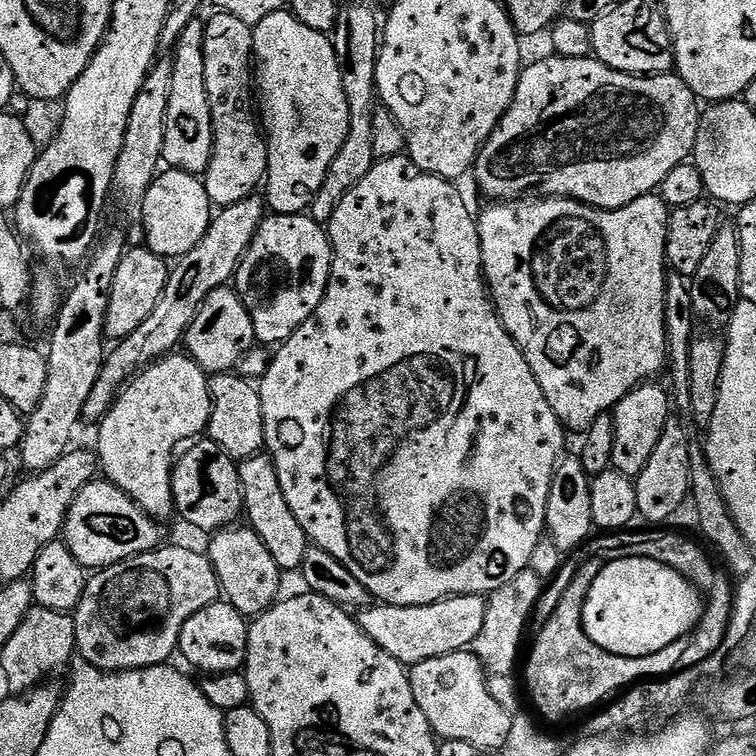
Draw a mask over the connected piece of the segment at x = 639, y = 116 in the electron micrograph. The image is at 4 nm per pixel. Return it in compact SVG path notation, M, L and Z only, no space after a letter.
M548 54L545 60L536 60L525 67L520 73L520 81L516 87L512 101L494 131L488 135L488 140L481 146L476 156L474 177L476 184L492 202L506 200L522 200L525 198L567 198L580 200L583 204L591 204L593 208L621 208L638 198L655 193L660 184L674 170L674 166L685 163L695 153L698 126L702 108L686 82L676 74L657 74L650 77L632 76L629 72L619 72L607 68L601 60L595 58L562 58Z

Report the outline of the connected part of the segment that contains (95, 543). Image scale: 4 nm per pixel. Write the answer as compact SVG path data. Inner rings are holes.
M97 478L90 481L74 498L68 516L64 520L62 539L70 550L70 554L74 554L74 558L78 558L78 562L84 569L99 570L128 560L130 557L138 555L139 552L150 552L153 548L161 547L160 528L161 525L145 514L118 486L114 486L103 478Z

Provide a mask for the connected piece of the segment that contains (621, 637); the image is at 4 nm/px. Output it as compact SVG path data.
M648 557L622 558L610 561L594 578L588 597L585 598L582 622L591 642L597 643L602 650L626 658L642 658L658 650L666 650L666 646L671 644L681 643L699 622L705 603L701 589L678 574L678 570L670 570L670 566Z

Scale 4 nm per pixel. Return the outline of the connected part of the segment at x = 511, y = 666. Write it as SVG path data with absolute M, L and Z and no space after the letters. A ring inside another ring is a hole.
M531 570L519 572L518 575L506 586L491 593L487 597L488 609L486 610L485 621L482 622L482 630L478 638L473 642L471 652L480 659L488 676L502 674L512 676L515 673L516 659L520 656L520 643L524 640L524 631L528 628L528 619L544 592L545 581L538 574Z

